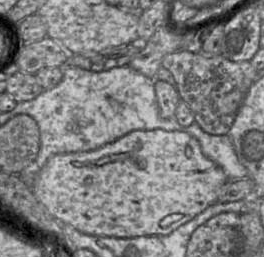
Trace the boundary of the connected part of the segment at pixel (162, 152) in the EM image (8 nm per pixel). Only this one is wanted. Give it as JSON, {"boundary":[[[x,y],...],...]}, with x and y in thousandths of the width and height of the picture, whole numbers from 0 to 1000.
{"boundary":[[[617,502],[511,506],[352,588],[242,595],[193,607],[121,700],[121,747],[170,802],[189,837],[220,864],[235,891],[239,926],[254,918],[261,895],[269,907],[273,887],[322,922],[375,914],[443,926],[508,926],[572,914],[636,914],[652,907],[686,875],[727,856],[784,805],[822,790],[830,739],[864,700],[867,693],[841,654],[769,599],[754,549],[716,518],[693,510],[625,510]]]}

